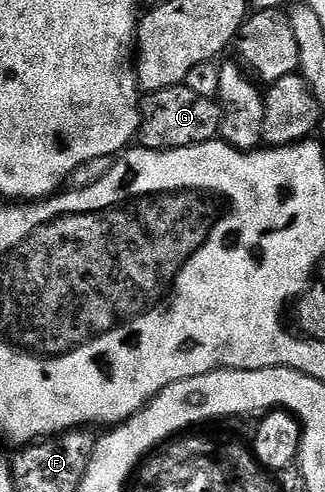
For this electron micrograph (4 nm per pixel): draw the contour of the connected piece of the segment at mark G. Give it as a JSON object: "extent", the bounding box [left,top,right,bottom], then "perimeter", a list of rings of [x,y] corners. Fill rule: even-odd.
{"extent":[138,85,223,151],"perimeter":[[[184,85],[150,92],[142,100],[139,112],[138,146],[147,147],[150,151],[172,151],[178,147],[192,147],[198,143],[207,143],[218,136],[222,116],[223,112],[216,100],[201,97],[200,94],[193,93],[191,89]]]}

